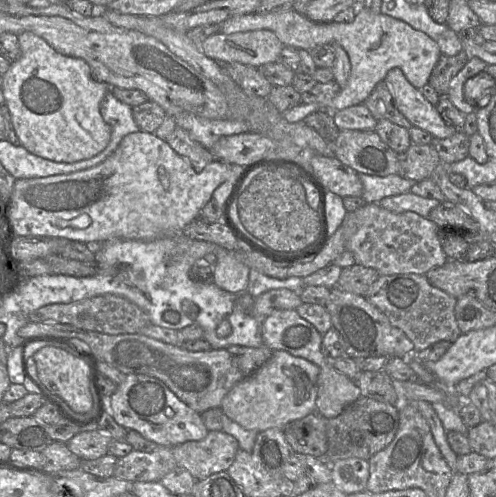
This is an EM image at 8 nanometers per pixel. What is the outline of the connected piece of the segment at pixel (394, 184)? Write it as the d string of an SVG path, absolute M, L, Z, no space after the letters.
M358 173L358 176L363 185L361 197L366 203L379 203L385 197L409 192L415 183L400 174L382 177Z

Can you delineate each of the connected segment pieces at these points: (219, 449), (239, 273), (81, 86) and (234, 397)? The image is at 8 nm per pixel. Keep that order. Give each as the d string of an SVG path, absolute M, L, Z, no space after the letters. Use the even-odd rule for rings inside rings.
M209 431L200 441L188 441L172 448L178 467L186 469L196 480L227 471L234 462L239 444L224 431Z
M218 248L214 266L213 282L221 289L234 294L247 290L250 268L237 258L237 253Z
M32 32L19 34L18 42L21 54L3 74L2 91L20 144L32 154L61 163L86 160L103 151L111 139L111 127L104 121L100 105L111 87L95 79L85 60L57 52Z
M274 350L271 357L255 372L244 378L224 396L222 412L245 429L261 432L280 428L316 411L317 365L282 350Z

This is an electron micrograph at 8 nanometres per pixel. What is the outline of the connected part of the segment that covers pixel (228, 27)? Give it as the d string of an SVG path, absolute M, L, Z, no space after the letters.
M358 7L352 22L314 22L294 9L273 13L251 13L233 16L219 24L219 32L231 34L252 30L271 30L284 46L309 50L322 44L339 44L350 60L350 75L339 93L331 100L329 108L318 104L300 103L283 112L288 122L302 122L303 119L318 110L336 112L338 110L364 103L375 86L385 79L392 68L399 68L406 79L417 89L428 83L429 76L442 55L437 42L424 32L414 29L408 23L385 15L375 13L367 8Z

